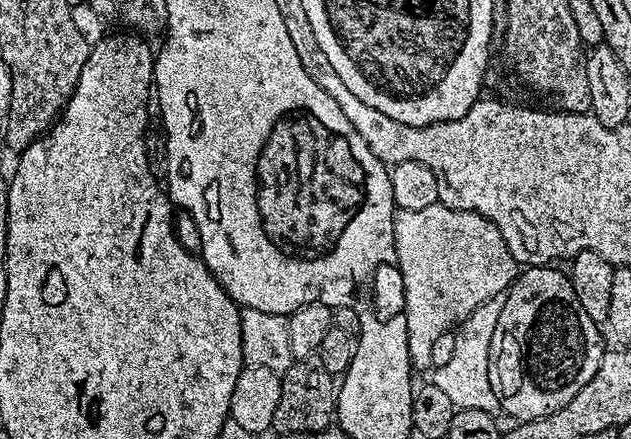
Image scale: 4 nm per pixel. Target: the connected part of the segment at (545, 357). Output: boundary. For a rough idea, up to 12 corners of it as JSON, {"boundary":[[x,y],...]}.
{"boundary":[[531,266],[503,296],[489,382],[515,422],[597,374],[600,325]]}

